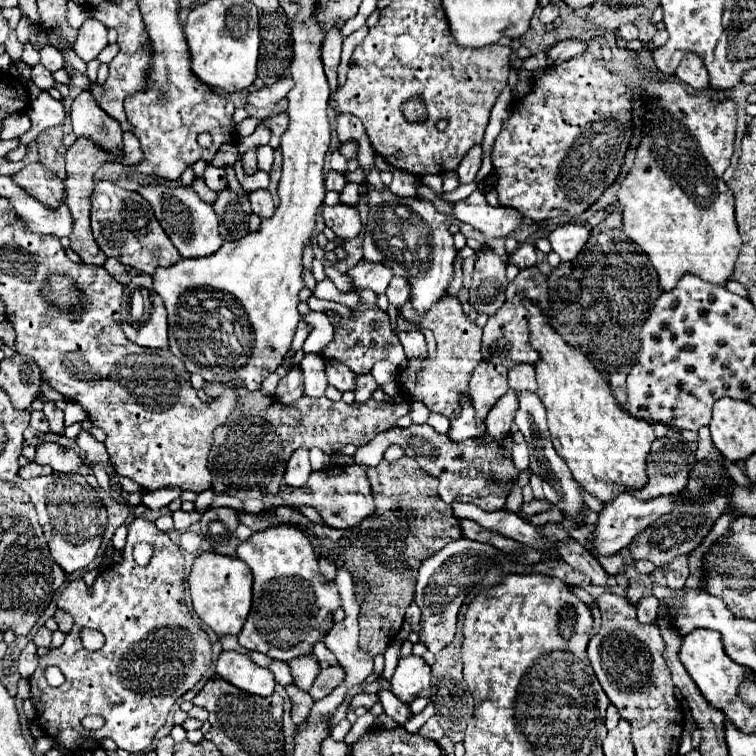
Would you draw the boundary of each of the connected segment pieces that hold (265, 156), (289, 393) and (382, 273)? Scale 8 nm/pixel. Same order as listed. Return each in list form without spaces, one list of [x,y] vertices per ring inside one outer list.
[[[270,145],[258,147],[258,169],[270,171],[270,169],[272,169],[272,161],[274,161],[274,151],[272,151],[272,147],[270,147]]]
[[[296,367],[296,369],[288,371],[286,377],[280,379],[280,383],[276,387],[276,399],[282,401],[284,405],[292,405],[302,395],[304,395],[304,375],[302,375],[302,369]]]
[[[362,259],[354,269],[348,271],[348,275],[354,279],[356,287],[372,289],[374,293],[384,293],[394,273],[384,263],[370,263]]]

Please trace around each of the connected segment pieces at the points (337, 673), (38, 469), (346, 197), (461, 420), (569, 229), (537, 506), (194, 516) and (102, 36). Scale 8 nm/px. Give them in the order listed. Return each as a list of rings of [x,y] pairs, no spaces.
[[[326,667],[320,671],[320,675],[316,677],[314,685],[310,687],[310,695],[318,701],[326,695],[330,695],[342,681],[344,681],[344,669],[342,667]]]
[[[28,463],[28,465],[20,467],[18,475],[20,475],[22,479],[32,479],[32,477],[38,477],[38,475],[46,475],[46,473],[50,473],[50,471],[52,471],[52,469],[46,469],[44,465],[36,465],[36,463]]]
[[[348,183],[346,189],[340,193],[340,203],[356,207],[358,201],[360,201],[360,197],[358,197],[358,183]]]
[[[466,401],[466,407],[462,407],[462,413],[458,415],[458,419],[452,421],[452,429],[448,433],[448,437],[452,441],[466,441],[466,439],[472,439],[472,437],[484,437],[488,431],[486,431],[486,423],[482,421],[480,425],[474,421],[476,417],[476,411],[472,407],[470,401]]]
[[[566,223],[556,227],[550,235],[548,241],[552,243],[552,249],[564,259],[564,261],[572,261],[576,257],[576,253],[584,247],[584,243],[588,241],[590,231],[584,225],[578,223]]]
[[[532,501],[532,503],[524,503],[524,509],[522,509],[522,517],[530,517],[530,515],[536,515],[536,513],[542,513],[550,509],[550,503],[548,501]]]
[[[176,511],[176,513],[172,513],[172,519],[174,519],[174,529],[176,531],[186,531],[192,523],[198,523],[200,521],[200,511],[190,511],[190,513],[186,513],[186,511]]]
[[[86,19],[84,25],[78,29],[78,39],[74,43],[76,55],[88,63],[98,57],[98,53],[108,45],[106,27],[98,19]]]

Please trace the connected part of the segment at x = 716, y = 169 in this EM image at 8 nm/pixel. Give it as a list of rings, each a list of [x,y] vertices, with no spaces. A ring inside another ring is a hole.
[[[636,61],[634,69],[642,75],[646,91],[646,131],[636,151],[636,161],[628,177],[618,191],[618,203],[622,207],[622,231],[638,243],[654,269],[658,271],[660,287],[672,291],[678,279],[692,273],[708,283],[724,285],[734,271],[742,237],[738,233],[734,217],[734,197],[726,187],[722,173],[730,165],[734,153],[734,131],[736,131],[736,105],[732,101],[714,103],[706,93],[690,95],[684,85],[670,81],[652,81],[650,75]]]

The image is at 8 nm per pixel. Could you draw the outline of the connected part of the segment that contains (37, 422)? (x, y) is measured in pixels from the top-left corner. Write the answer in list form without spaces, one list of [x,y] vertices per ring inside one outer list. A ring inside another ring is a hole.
[[[32,411],[32,419],[30,419],[30,425],[40,431],[40,433],[50,433],[50,427],[48,427],[48,421],[44,417],[42,411]]]

